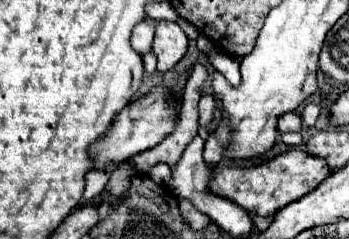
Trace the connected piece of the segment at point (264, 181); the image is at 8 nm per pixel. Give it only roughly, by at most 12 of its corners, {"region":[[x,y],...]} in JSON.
{"region":[[301,149],[253,167],[219,163],[207,187],[273,215],[329,173]]}

